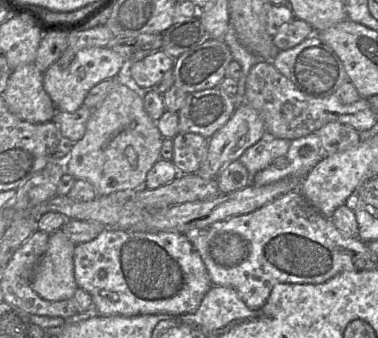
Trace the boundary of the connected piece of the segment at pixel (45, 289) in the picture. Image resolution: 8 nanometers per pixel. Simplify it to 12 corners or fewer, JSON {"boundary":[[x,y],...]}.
{"boundary":[[62,229],[49,236],[31,280],[41,298],[74,297],[75,245]]}

